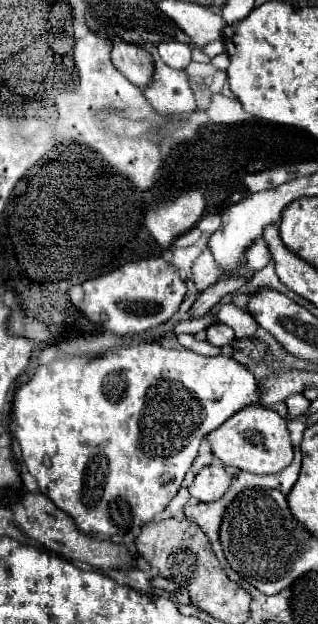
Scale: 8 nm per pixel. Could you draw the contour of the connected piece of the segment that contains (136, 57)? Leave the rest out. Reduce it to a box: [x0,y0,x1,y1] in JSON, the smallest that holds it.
[113,39,155,89]

